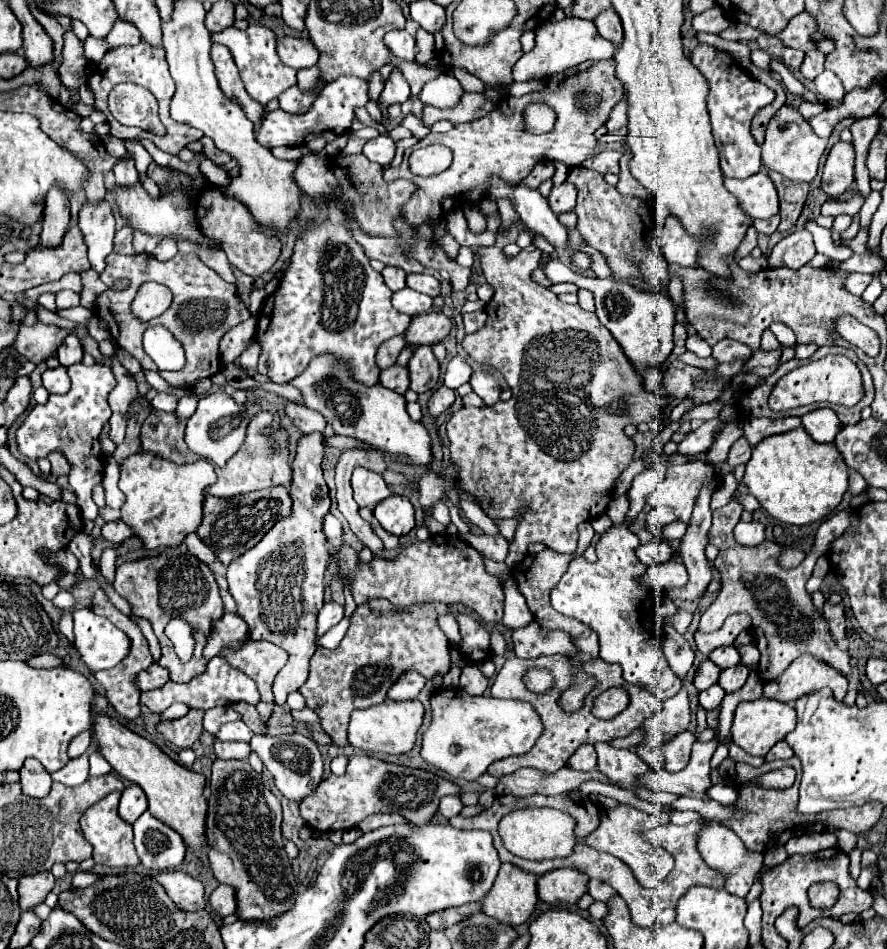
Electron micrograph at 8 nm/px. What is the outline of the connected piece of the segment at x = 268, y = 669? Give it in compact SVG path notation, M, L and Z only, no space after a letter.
M249 632L241 648L223 648L219 656L223 656L227 664L231 664L233 668L239 668L257 684L261 702L273 700L273 690L271 690L273 678L287 664L287 658L289 658L283 648L271 642L251 640Z

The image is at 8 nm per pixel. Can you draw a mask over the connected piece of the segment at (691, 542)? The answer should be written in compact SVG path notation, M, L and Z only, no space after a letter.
M703 490L699 494L697 506L693 510L687 534L681 540L681 556L689 572L689 584L683 588L673 588L667 592L669 598L679 600L699 600L707 592L707 586L713 578L709 562L705 558L705 546L707 546L707 530L711 526L711 494Z

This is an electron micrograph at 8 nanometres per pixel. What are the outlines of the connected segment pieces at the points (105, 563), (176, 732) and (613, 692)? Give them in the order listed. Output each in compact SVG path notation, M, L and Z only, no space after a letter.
M107 548L107 550L103 550L101 560L99 560L99 572L101 572L101 576L105 578L107 584L113 584L113 576L115 576L115 558L117 558L115 548Z
M189 710L187 716L173 720L173 722L161 722L159 732L179 748L191 748L193 742L203 732L203 712L201 710Z
M609 688L595 700L593 714L597 718L613 718L627 706L627 692L623 688Z

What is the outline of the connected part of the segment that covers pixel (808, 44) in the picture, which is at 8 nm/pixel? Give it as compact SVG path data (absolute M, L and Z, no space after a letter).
M801 12L787 24L785 30L777 34L777 38L785 42L785 46L809 52L809 50L815 50L815 42L811 40L811 34L817 30L815 26L817 26L815 18L811 18L811 14L807 12Z

